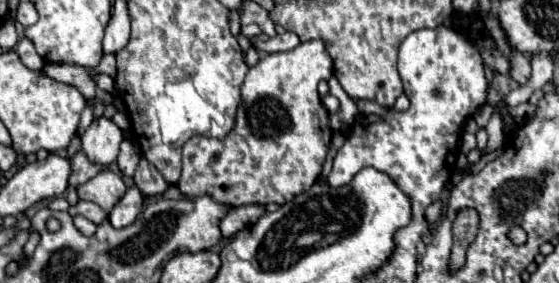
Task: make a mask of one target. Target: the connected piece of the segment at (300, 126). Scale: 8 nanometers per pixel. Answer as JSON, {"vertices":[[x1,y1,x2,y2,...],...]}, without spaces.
{"vertices":[[323,40,301,42,289,52,267,54,247,72,247,78,241,86,241,106,237,112,235,128,227,138,207,138,193,136,183,146,183,174,179,180,179,190,189,198,209,194,221,204,247,206,247,204,287,204,291,198,307,192,315,178,321,174,329,144,331,128,329,114,321,104,317,94,317,84,333,76,333,62,327,54]]}

